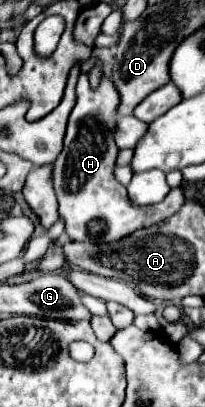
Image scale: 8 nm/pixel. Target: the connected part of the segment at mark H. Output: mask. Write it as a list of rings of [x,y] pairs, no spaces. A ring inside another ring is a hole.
[[[87,73],[79,75],[77,81],[77,103],[69,115],[65,147],[53,161],[53,189],[59,203],[59,217],[65,223],[65,233],[77,243],[115,243],[131,235],[137,229],[147,229],[163,219],[177,213],[185,195],[183,189],[171,189],[163,201],[137,207],[129,201],[127,191],[113,179],[113,163],[117,157],[117,147],[113,145],[113,125],[117,111],[117,91],[109,79],[101,81],[101,89],[91,89]]]

